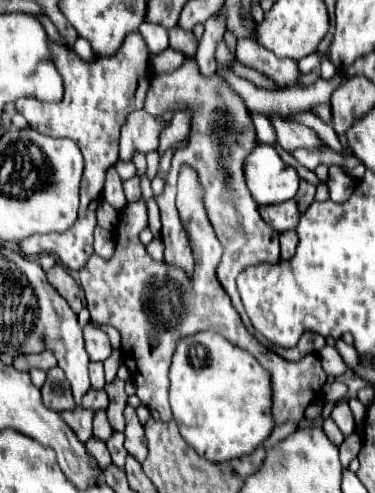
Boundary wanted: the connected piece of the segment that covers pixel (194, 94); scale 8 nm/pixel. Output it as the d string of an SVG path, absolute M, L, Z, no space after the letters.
M185 57L183 65L177 71L157 75L151 81L143 109L153 117L161 117L167 111L171 111L171 113L189 111L191 113L191 131L187 137L187 145L175 151L165 191L159 197L155 197L155 201L161 209L161 223L163 223L161 237L165 243L165 261L179 265L187 273L193 271L191 247L189 247L187 235L183 233L175 203L179 165L189 163L197 169L197 173L201 177L201 185L205 189L205 203L209 207L209 219L215 227L215 233L217 233L221 245L223 245L223 257L221 257L221 263L217 267L217 279L221 281L223 289L231 297L237 313L241 315L241 319L245 323L245 327L267 349L275 351L281 357L287 357L289 361L297 361L305 353L311 353L311 351L317 353L325 345L325 337L321 337L317 333L305 333L293 349L283 349L279 345L269 343L265 337L261 337L261 333L257 333L253 327L249 327L251 321L249 321L249 317L241 305L241 299L237 295L235 279L243 271L243 267L253 265L253 263L261 263L261 261L265 261L265 263L277 263L279 261L279 233L275 229L271 229L269 225L265 225L265 221L261 219L261 215L257 211L257 203L255 203L253 195L249 193L249 187L245 181L245 159L257 147L255 125L251 121L251 113L249 113L245 101L229 87L229 83L225 81L225 77L219 71L205 77L199 71L195 57Z

